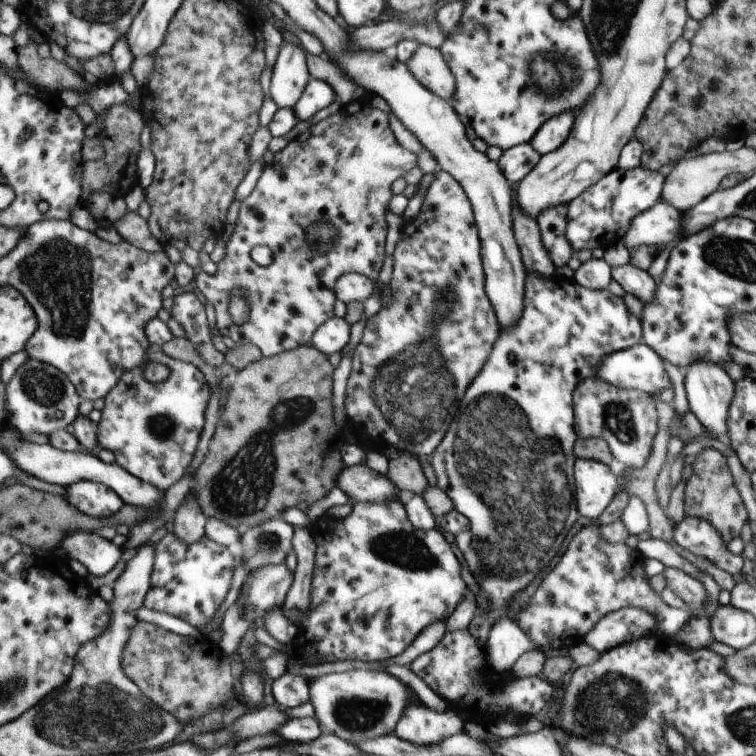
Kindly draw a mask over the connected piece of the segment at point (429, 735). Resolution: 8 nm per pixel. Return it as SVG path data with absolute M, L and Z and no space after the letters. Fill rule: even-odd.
M414 698L410 699L408 709L396 722L395 735L398 739L414 745L429 746L444 741L452 734L462 730L463 720L459 715L447 712L437 714Z

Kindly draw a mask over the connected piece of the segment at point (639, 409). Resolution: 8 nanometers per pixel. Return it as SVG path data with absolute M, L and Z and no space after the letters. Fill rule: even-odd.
M593 376L577 386L577 398L572 398L572 418L577 418L579 438L602 438L615 460L626 467L642 467L651 452L655 430L658 430L655 407L651 396L645 390L614 387Z

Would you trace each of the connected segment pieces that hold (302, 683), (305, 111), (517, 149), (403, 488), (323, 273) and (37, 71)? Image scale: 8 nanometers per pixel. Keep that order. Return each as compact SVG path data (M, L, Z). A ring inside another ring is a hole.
M287 672L272 680L271 692L274 702L286 709L301 706L309 701L308 680L307 677Z
M309 78L299 100L292 107L299 121L308 120L325 106L329 106L335 98L335 92L327 82Z
M523 143L502 151L496 162L509 184L516 186L535 168L539 160L540 154L529 143Z
M400 454L397 458L388 459L386 477L401 493L421 495L428 484L421 471L421 464L409 454Z
M356 100L342 105L336 114L314 125L309 125L302 134L295 137L292 141L288 141L284 149L277 153L273 153L271 162L264 164L262 175L256 180L253 190L251 190L240 203L238 215L234 222L233 232L224 246L224 257L216 264L215 273L210 275L200 271L193 278L192 288L201 293L206 302L211 304L211 308L213 308L215 314L216 327L221 336L228 336L235 345L255 345L265 358L293 350L298 346L309 344L312 334L316 332L316 329L323 325L328 318L334 316L332 308L333 301L336 299L335 284L342 274L361 273L372 280L377 278L377 274L379 274L379 270L381 270L381 262L383 262L383 242L385 242L385 232L387 232L387 226L385 226L385 208L388 207L388 202L392 198L391 182L393 182L395 178L403 176L403 174L405 174L407 170L411 170L413 166L415 166L415 156L413 156L411 152L403 150L403 148L395 142L395 136L393 136L393 132L389 130L385 112L375 110L375 108L367 108L367 104L357 102ZM321 221L331 222L338 232L338 235L334 239L334 246L326 253L320 253L315 251L312 247L308 247L304 239L305 229L309 225L320 224ZM254 246L267 246L271 251L271 263L267 267L258 266L249 257L249 251ZM233 290L239 290L241 292L248 310L247 318L245 322L241 324L235 324L228 313L228 302L230 293Z
M31 39L26 46L18 49L22 70L31 80L57 92L71 89L83 93L86 90L86 82L91 82L91 78L79 74L67 62L58 61L53 56L41 58L37 45Z

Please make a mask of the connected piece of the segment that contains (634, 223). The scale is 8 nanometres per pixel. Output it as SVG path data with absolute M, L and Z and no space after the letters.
M660 199L651 208L631 219L623 244L627 250L639 245L655 245L658 249L646 273L656 282L661 278L671 249L682 239L682 214Z

